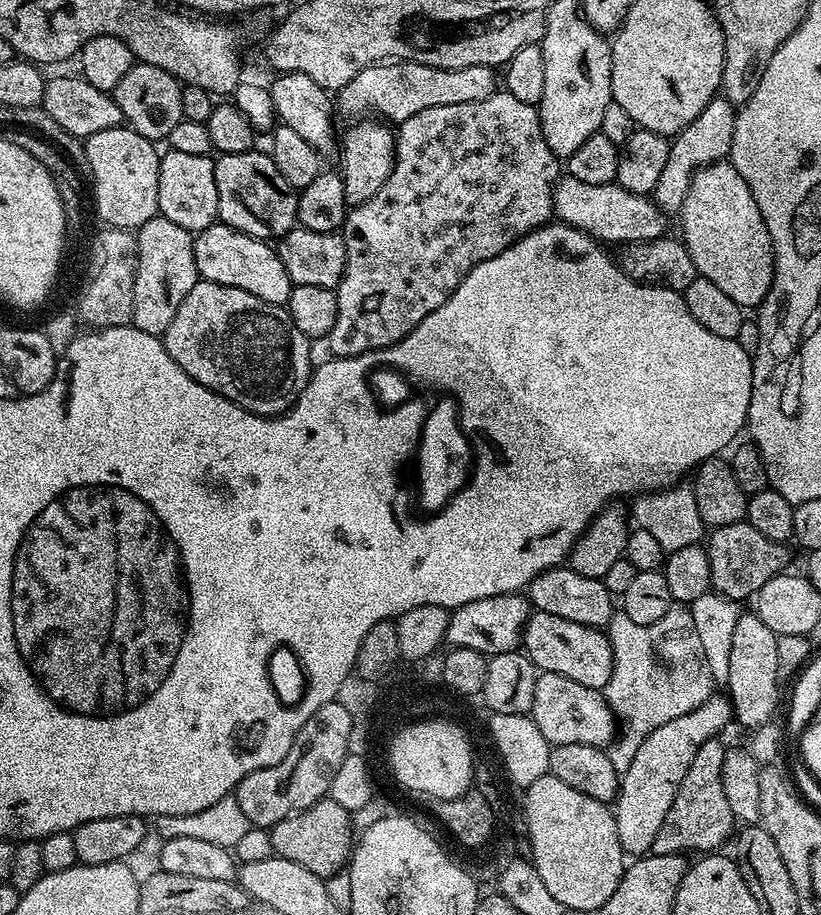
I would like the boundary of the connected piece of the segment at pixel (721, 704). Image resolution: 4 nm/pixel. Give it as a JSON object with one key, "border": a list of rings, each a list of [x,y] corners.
{"border":[[[714,694],[706,698],[702,706],[690,710],[690,714],[682,714],[682,718],[674,718],[666,722],[666,726],[655,728],[642,746],[638,746],[630,770],[621,775],[620,791],[614,801],[618,842],[629,857],[639,858],[651,853],[654,838],[666,819],[666,810],[674,803],[674,794],[678,794],[678,786],[682,786],[682,778],[686,778],[686,770],[690,770],[698,750],[702,750],[706,742],[717,739],[720,731],[733,720],[732,701],[727,695]]]}

